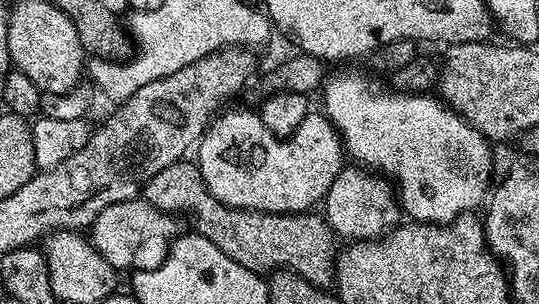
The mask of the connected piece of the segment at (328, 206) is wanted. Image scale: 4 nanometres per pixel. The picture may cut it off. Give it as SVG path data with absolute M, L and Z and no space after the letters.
M356 164L345 165L344 169L338 172L334 184L330 184L324 197L322 213L337 239L348 238L347 240L352 242L367 242L380 238L393 229L402 218L398 194L393 183L387 177Z

